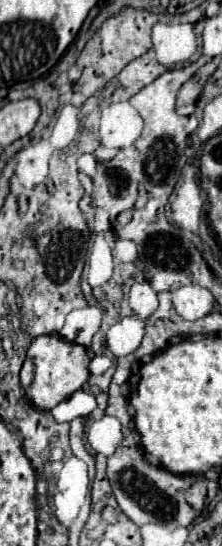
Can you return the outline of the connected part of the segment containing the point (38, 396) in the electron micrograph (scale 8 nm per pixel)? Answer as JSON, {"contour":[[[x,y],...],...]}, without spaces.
{"contour":[[[45,334],[35,338],[33,344],[29,346],[19,378],[29,400],[41,410],[51,410],[87,382],[89,378],[87,366],[89,366],[89,356],[83,346],[71,344],[57,334]]]}

